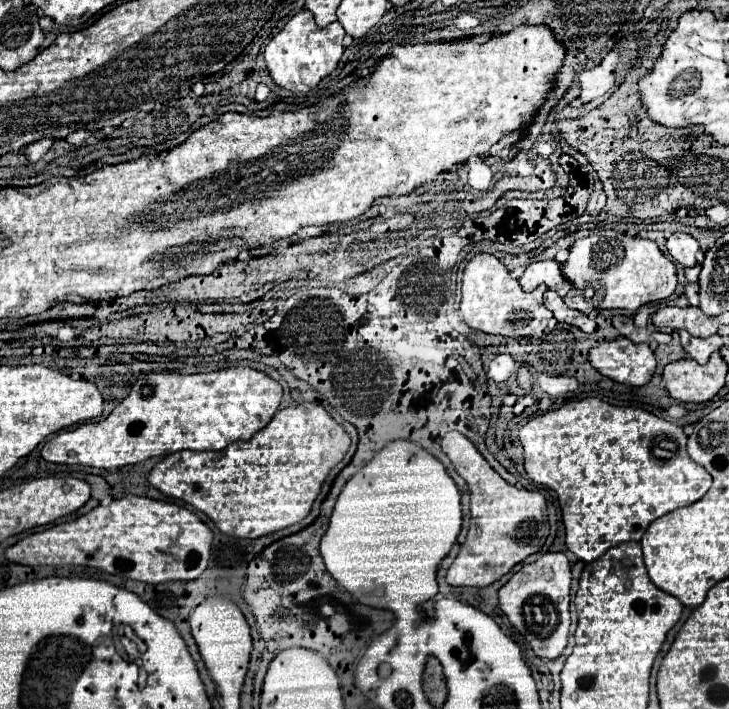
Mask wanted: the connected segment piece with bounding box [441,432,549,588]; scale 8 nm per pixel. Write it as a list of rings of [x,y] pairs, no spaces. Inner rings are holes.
[[[449,432],[441,440],[441,450],[449,456],[457,474],[467,482],[471,492],[471,526],[467,540],[447,570],[451,586],[483,588],[505,576],[515,564],[539,552],[549,536],[547,504],[543,494],[507,484],[477,452],[469,438]]]

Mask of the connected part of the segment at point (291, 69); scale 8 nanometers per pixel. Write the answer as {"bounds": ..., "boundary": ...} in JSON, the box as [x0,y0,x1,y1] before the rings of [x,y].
{"bounds":[263,10,345,94],"boundary":[[[301,10],[285,24],[285,28],[267,44],[263,52],[269,76],[279,88],[285,88],[295,94],[309,92],[337,68],[345,50],[343,38],[345,38],[345,30],[339,22],[321,28],[315,24],[313,14],[309,10]]]}

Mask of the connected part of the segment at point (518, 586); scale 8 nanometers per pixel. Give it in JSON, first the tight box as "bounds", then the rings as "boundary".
{"bounds":[499,552,571,660],"boundary":[[[547,552],[533,564],[525,564],[499,590],[499,608],[507,620],[525,636],[535,656],[555,660],[563,654],[569,640],[569,588],[571,564],[563,552]]]}

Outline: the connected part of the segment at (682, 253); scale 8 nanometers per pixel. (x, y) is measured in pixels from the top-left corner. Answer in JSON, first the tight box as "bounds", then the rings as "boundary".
{"bounds":[667,234,699,266],"boundary":[[[673,234],[669,240],[667,240],[667,250],[669,254],[681,264],[681,266],[695,266],[697,264],[697,252],[699,252],[699,244],[693,236],[689,234]]]}

